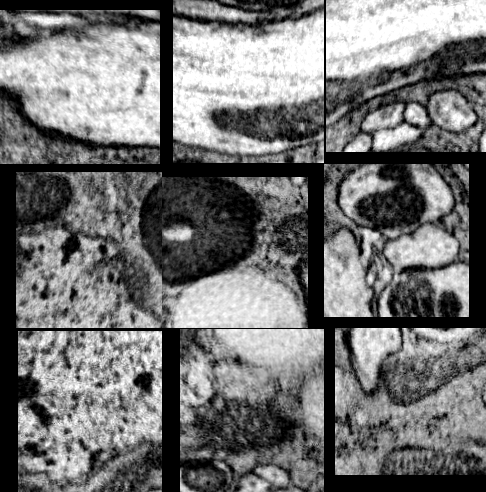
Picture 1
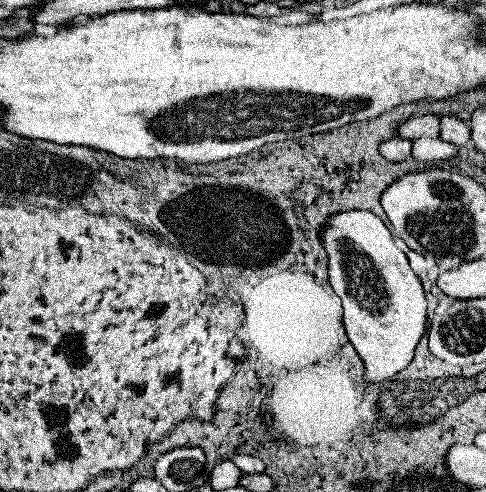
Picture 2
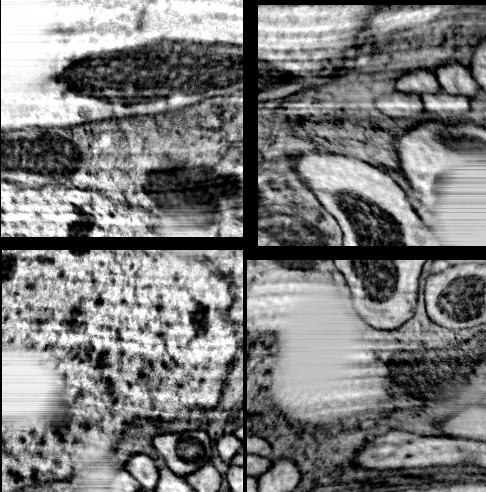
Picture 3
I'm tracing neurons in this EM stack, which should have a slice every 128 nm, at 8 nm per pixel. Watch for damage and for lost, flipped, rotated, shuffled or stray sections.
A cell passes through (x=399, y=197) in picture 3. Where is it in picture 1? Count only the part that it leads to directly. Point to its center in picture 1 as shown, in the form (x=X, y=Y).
(x=342, y=298)

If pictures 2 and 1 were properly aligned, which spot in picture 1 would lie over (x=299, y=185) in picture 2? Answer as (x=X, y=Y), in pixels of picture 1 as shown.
(x=251, y=199)

